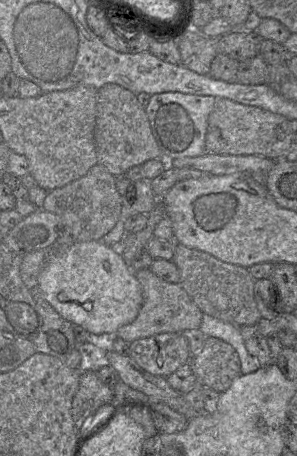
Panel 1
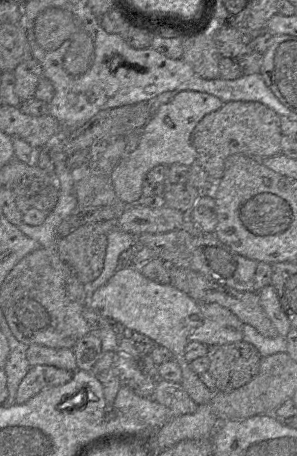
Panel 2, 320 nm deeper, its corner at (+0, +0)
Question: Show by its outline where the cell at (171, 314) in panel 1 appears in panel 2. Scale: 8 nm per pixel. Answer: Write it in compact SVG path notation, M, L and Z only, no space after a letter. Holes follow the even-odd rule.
M199 303L203 323L190 335L190 341L198 341L208 347L243 341L244 324L228 309L210 303Z

